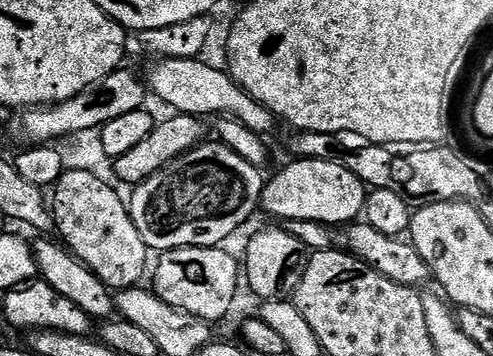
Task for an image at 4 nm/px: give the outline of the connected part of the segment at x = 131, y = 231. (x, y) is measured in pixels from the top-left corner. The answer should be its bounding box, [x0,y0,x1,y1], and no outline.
[50,170,150,292]

